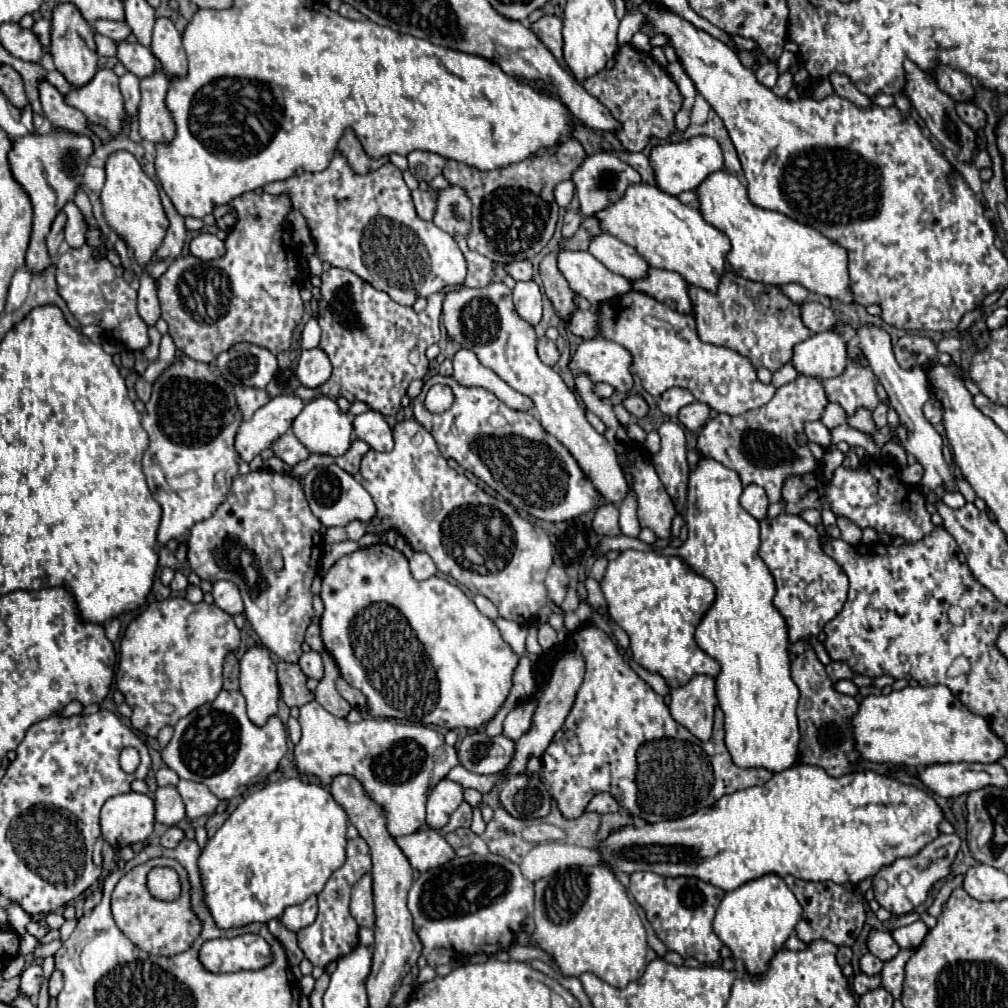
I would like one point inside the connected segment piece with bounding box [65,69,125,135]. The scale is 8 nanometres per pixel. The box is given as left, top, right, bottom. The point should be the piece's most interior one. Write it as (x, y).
(100, 100)

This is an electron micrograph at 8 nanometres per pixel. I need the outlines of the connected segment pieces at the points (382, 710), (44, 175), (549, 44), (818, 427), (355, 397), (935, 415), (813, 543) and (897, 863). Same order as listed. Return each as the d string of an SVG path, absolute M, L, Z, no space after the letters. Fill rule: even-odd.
M375 543L371 547L363 547L357 549L353 553L343 555L341 559L337 559L333 563L333 567L327 571L327 575L323 577L323 589L321 589L321 599L325 605L325 613L321 615L321 639L325 643L325 649L331 653L331 657L335 659L341 677L353 685L355 689L363 691L369 699L369 715L371 717L391 717L391 719L405 719L405 721L413 721L413 723L425 723L425 725L439 725L445 729L457 729L457 727L465 727L465 729L477 729L483 723L487 723L497 709L501 707L501 703L505 701L509 689L511 689L511 679L513 679L513 671L519 663L519 655L513 653L513 649L503 641L497 625L485 617L483 613L479 613L479 609L475 607L475 603L453 583L449 583L443 577L431 577L425 581L417 581L411 575L409 569L409 561L407 557L389 547L387 543Z
M53 129L47 135L29 133L25 137L13 139L13 147L9 151L11 173L15 181L23 187L23 191L29 195L33 205L33 233L25 257L25 265L31 273L43 273L45 269L51 267L51 257L45 247L45 237L51 229L53 219L57 217L57 211L61 211L67 201L73 201L77 189L81 187L81 177L93 151L95 147L91 137L75 135L63 129Z
M543 15L541 19L537 19L531 25L531 31L545 43L545 47L555 55L555 59L567 69L567 65L563 63L563 37L561 37L561 19L555 15Z
M813 421L813 423L805 423L805 435L809 441L815 441L819 443L823 449L829 449L829 441L831 441L831 435L829 435L829 429L821 423L821 421Z
M455 234L453 237L467 259L465 283L431 295L423 313L415 313L411 307L395 303L387 293L373 289L349 269L331 267L325 271L321 275L323 299L319 301L319 325L323 333L319 347L329 355L333 373L325 385L315 389L300 385L294 393L302 400L327 395L335 399L345 397L349 401L367 401L373 411L379 411L381 415L395 415L409 383L427 375L429 361L425 357L425 349L439 343L439 315L445 291L455 291L461 287L487 287L493 281L493 263L485 259L485 255L469 251L467 241L461 235Z
M925 403L925 407L923 407L923 415L925 415L925 419L927 419L931 425L941 423L941 419L943 419L943 411L941 411L939 407L935 407L933 403Z
M781 513L773 519L761 521L759 557L775 577L777 595L773 603L789 625L791 643L819 635L825 623L829 623L845 605L849 589L845 573L829 555L825 555L817 529L803 521L799 515Z
M955 833L953 835L939 835L931 843L927 843L917 855L895 859L889 867L883 867L877 873L877 877L887 881L887 891L885 893L875 891L877 903L881 907L885 907L887 911L893 911L895 915L903 915L907 911L915 911L921 903L925 903L925 899L929 897L931 887L939 879L945 879L951 873L951 865L955 861L959 845L961 845L961 839Z

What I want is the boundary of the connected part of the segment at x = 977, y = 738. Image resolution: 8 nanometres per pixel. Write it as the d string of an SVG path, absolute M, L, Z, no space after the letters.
M943 685L905 687L889 695L867 695L853 715L853 739L859 759L927 767L933 763L995 763L1007 755L1007 745L991 731L989 723L973 715Z

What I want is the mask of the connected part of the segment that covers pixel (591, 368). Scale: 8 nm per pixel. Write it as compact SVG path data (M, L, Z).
M603 337L585 339L569 361L569 369L573 377L585 373L593 383L609 383L621 393L629 393L633 389L631 377L631 353Z

